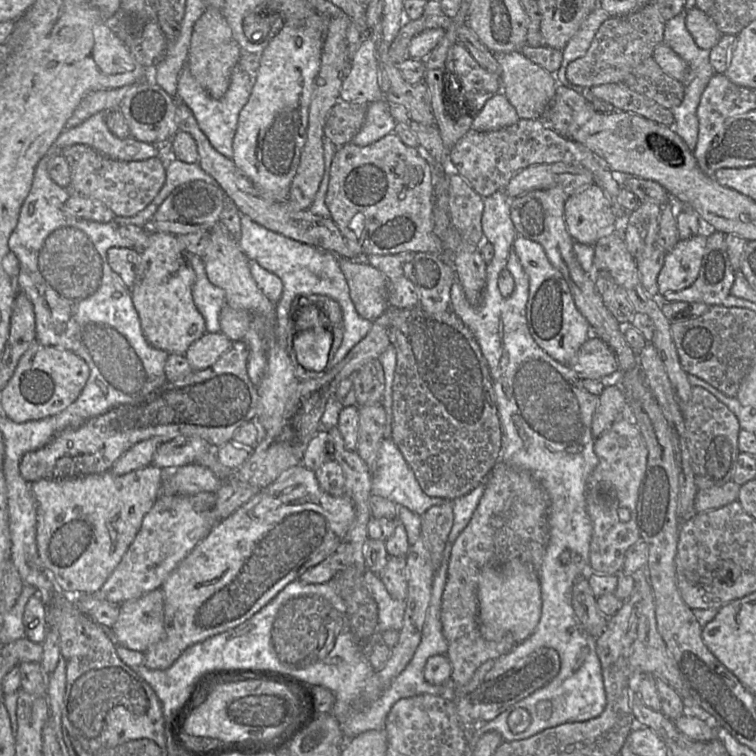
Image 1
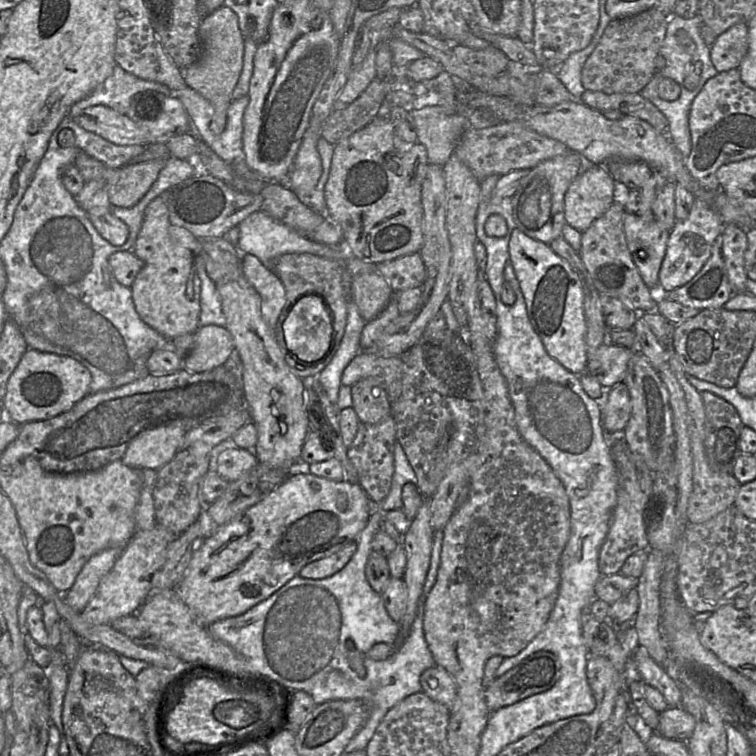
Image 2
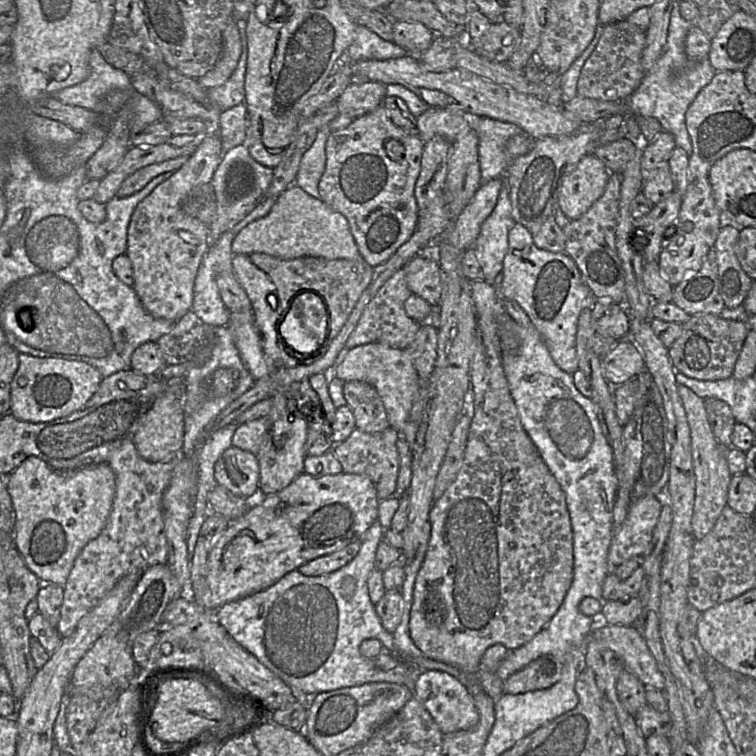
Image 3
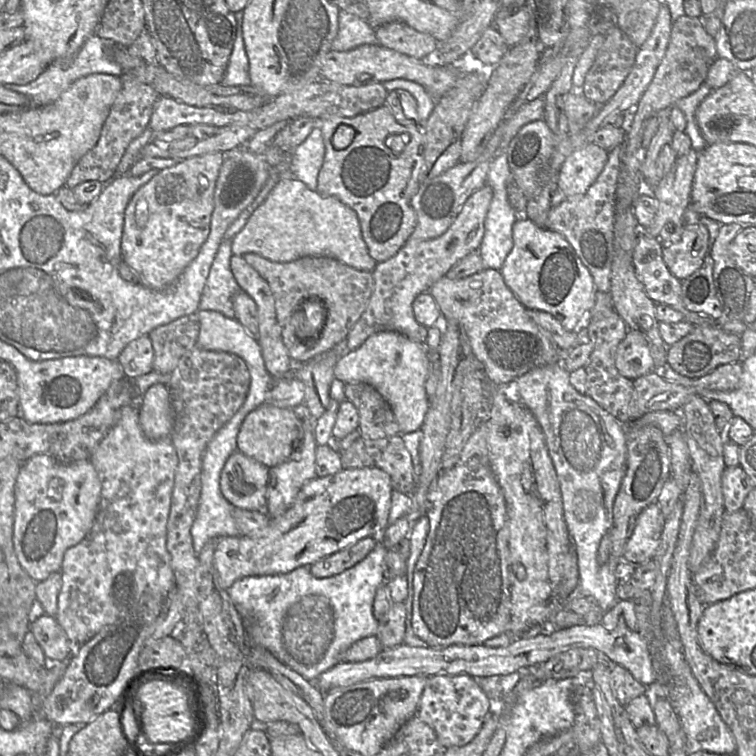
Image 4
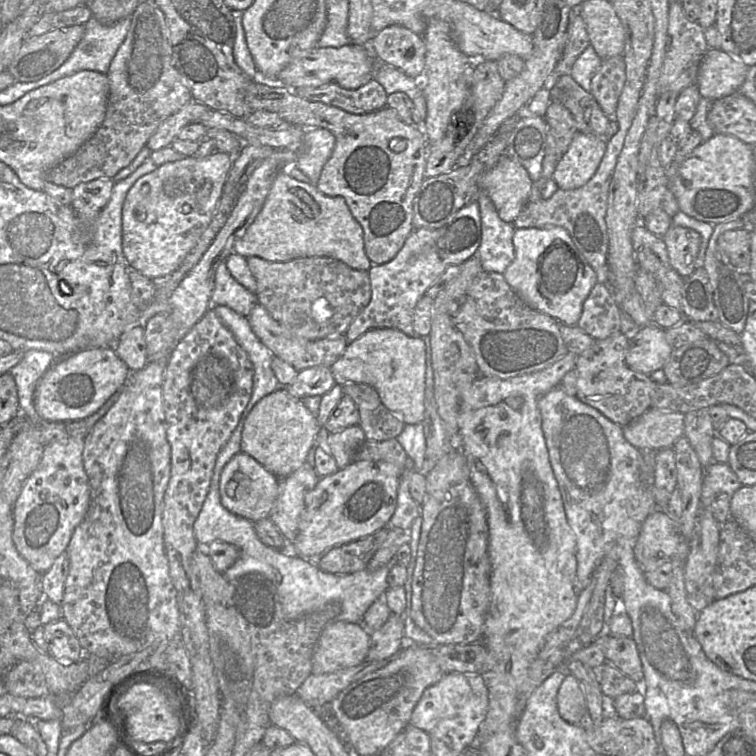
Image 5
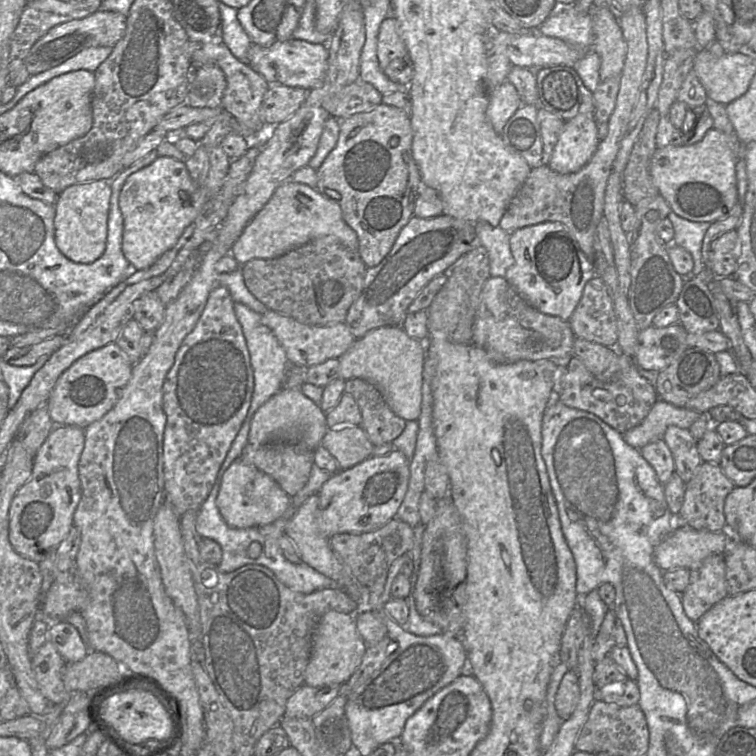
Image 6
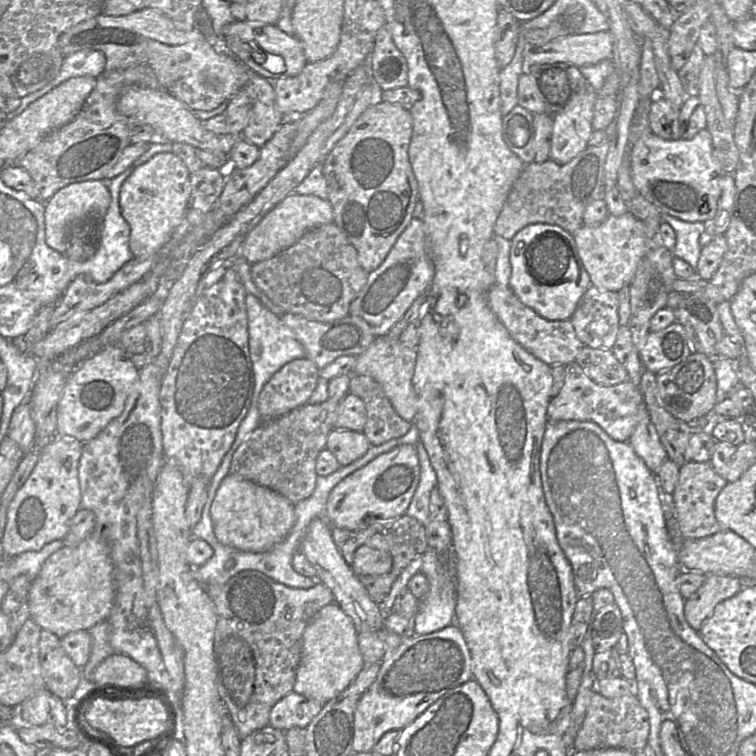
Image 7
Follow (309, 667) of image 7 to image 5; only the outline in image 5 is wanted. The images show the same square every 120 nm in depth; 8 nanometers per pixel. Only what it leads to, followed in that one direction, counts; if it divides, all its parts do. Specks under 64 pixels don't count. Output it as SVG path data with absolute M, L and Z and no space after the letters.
M329 622L315 647L311 674L332 673L363 663L370 640L371 631L362 623Z

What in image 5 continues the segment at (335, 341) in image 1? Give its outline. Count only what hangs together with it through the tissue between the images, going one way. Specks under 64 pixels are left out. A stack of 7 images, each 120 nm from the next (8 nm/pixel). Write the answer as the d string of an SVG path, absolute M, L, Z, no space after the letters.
M257 256L246 259L257 283L257 302L300 338L318 340L345 335L371 298L368 271L353 269L331 257L299 257L286 262L271 262Z

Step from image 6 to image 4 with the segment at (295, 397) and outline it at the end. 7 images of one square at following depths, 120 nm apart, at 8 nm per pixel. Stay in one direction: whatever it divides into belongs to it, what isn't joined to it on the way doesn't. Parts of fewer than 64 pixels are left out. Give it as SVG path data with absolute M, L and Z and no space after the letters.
M263 403L245 417L237 436L237 450L271 468L288 459L301 438L302 424L293 409Z

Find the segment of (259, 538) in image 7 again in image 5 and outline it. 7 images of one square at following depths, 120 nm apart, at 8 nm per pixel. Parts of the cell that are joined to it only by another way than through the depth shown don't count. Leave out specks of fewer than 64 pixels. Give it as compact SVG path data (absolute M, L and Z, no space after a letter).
M240 451L222 469L219 485L221 504L231 513L252 522L267 518L279 495L279 481L252 456Z

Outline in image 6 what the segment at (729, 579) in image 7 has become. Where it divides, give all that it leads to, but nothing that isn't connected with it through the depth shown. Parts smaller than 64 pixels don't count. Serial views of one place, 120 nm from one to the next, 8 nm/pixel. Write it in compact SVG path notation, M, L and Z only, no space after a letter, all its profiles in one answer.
M712 554L706 557L698 566L689 570L689 584L681 593L681 599L685 614L692 621L697 622L715 603L728 595L724 554Z

